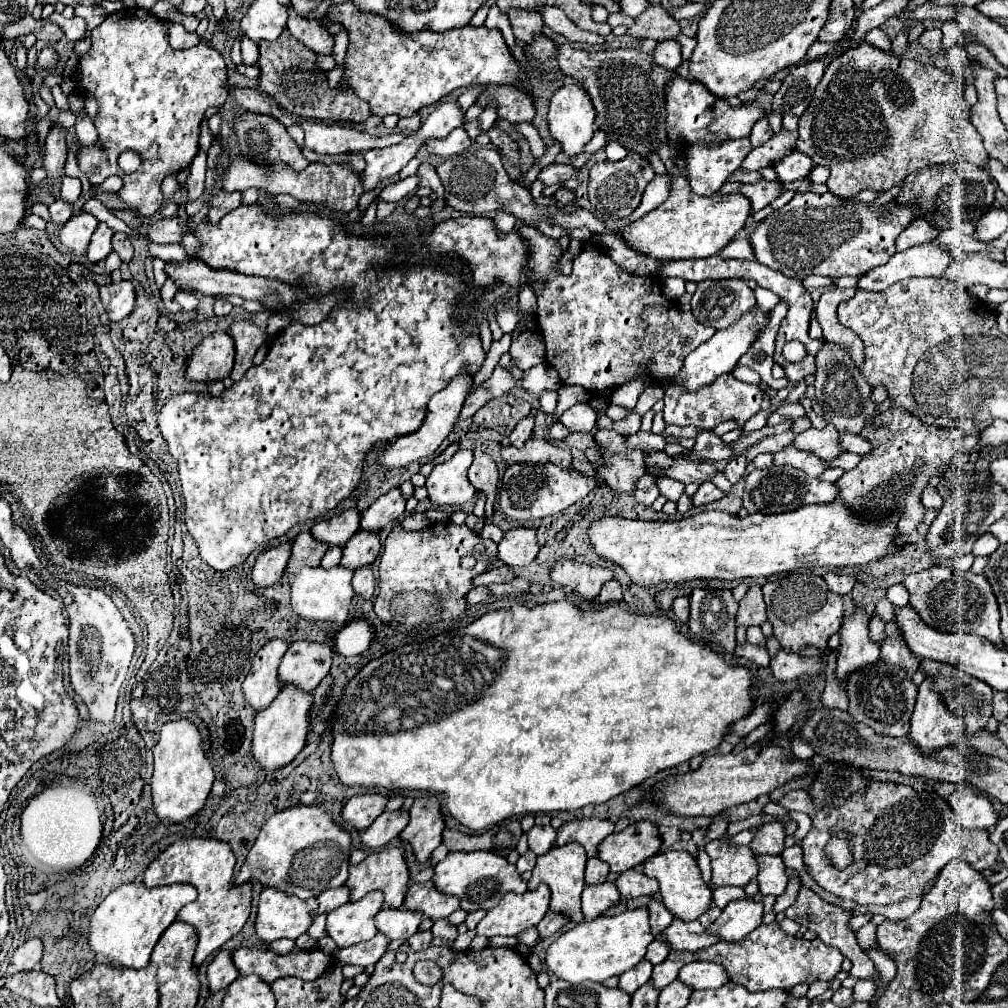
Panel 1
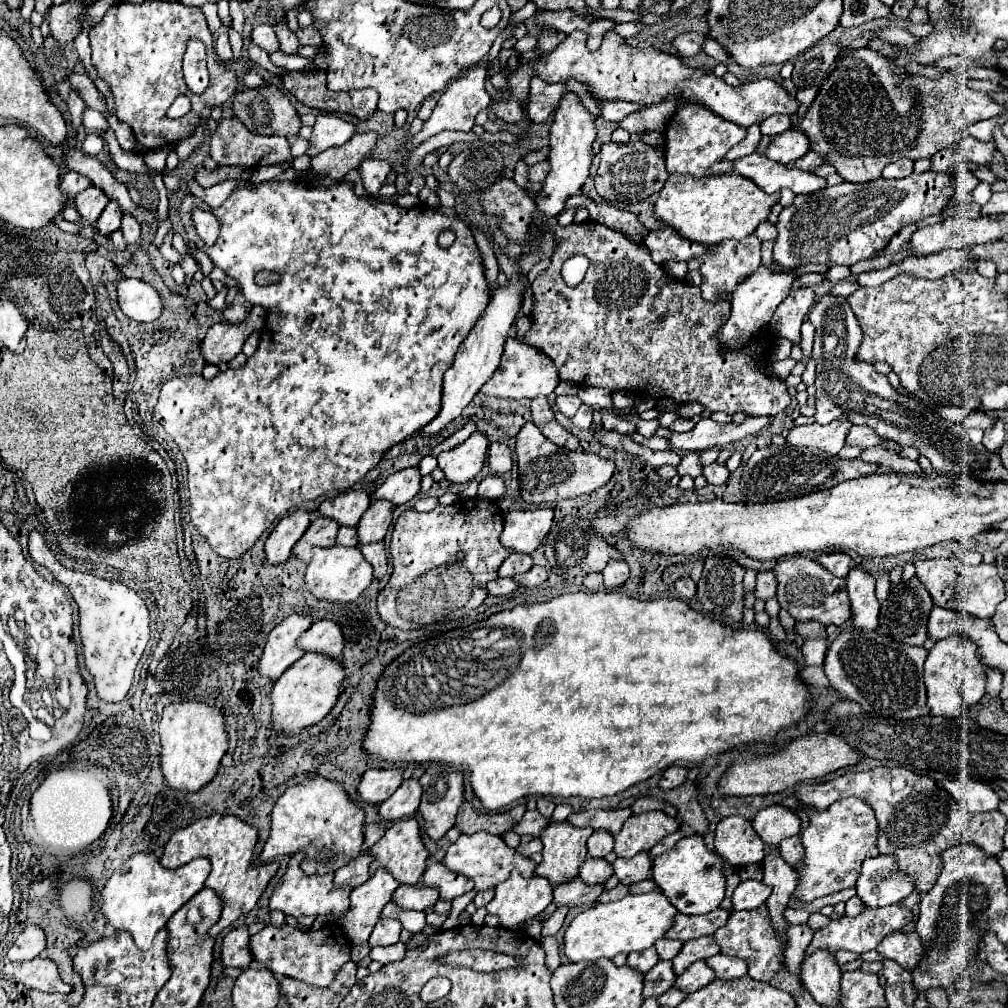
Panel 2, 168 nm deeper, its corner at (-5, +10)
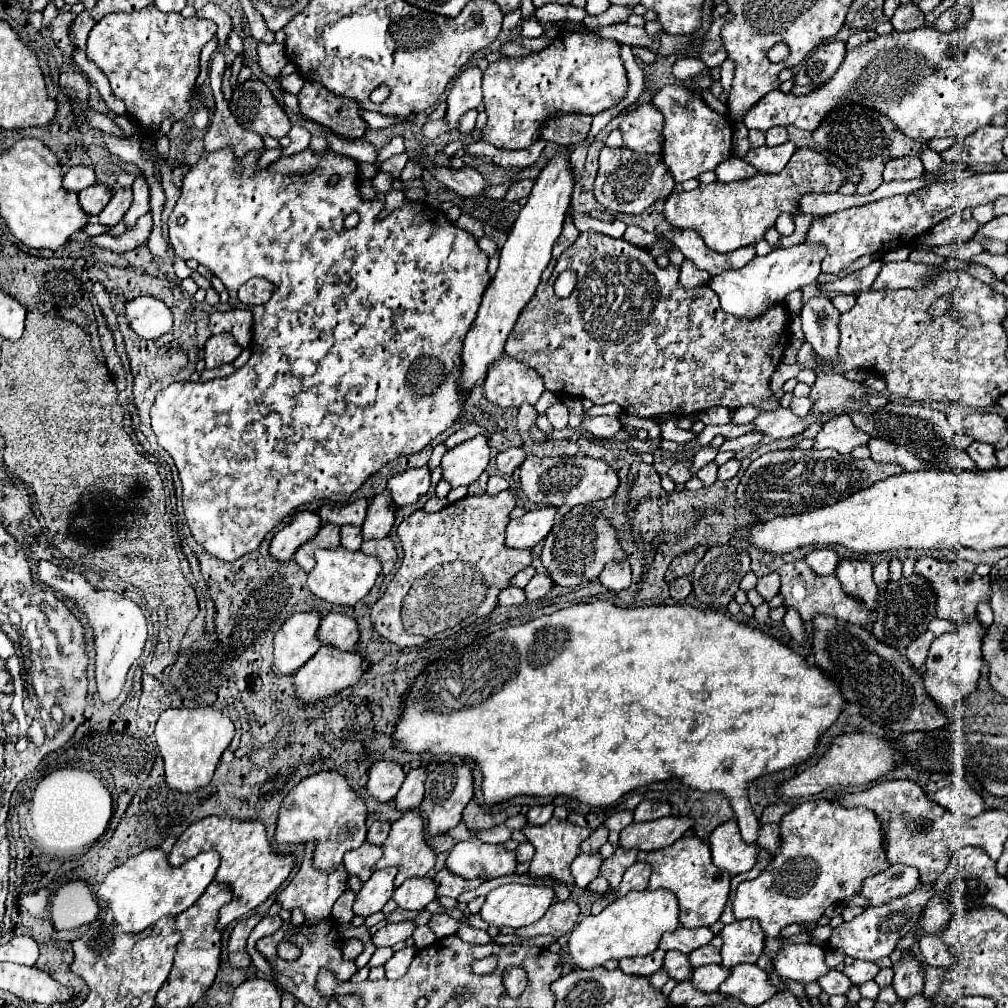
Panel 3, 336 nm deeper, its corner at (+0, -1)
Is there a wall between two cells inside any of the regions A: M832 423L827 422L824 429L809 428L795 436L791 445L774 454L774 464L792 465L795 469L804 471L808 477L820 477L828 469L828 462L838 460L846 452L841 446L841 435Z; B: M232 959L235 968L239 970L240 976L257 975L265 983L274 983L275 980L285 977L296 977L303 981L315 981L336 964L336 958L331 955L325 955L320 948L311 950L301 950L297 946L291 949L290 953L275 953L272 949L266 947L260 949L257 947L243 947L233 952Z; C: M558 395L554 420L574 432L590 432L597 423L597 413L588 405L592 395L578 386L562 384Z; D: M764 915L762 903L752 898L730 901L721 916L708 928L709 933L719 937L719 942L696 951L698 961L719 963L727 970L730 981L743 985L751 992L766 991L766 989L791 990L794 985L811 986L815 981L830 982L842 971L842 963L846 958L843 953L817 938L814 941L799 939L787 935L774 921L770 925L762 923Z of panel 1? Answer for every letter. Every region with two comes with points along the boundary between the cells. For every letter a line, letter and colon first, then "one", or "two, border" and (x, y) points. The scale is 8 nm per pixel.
A: two, border (792, 444), (798, 448), (809, 450), (827, 462)
B: one
C: two, border (587, 404), (585, 402), (572, 404), (558, 420)
D: two, border (761, 921), (739, 940), (720, 940)

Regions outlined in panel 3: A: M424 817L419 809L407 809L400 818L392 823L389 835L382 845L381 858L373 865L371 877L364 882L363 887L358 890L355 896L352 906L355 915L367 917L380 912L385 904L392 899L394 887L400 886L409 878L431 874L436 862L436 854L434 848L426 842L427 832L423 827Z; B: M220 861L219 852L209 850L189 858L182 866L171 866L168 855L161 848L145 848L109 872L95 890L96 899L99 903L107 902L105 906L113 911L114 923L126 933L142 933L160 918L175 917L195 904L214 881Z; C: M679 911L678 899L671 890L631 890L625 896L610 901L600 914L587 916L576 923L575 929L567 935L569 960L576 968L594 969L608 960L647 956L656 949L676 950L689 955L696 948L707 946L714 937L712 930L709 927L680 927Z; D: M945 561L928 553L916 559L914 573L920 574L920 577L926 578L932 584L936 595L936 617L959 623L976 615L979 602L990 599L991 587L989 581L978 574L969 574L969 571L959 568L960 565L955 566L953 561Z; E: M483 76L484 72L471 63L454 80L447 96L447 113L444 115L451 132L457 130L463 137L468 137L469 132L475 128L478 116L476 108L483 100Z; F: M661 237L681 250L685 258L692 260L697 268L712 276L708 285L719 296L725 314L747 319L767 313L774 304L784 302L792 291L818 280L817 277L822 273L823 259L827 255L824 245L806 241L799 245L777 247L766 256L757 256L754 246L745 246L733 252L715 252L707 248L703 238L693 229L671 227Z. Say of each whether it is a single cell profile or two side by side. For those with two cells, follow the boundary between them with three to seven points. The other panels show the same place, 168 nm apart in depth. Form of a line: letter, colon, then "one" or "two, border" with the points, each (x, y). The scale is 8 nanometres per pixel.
A: two, border (372, 871), (393, 865), (397, 870), (393, 878), (394, 886)
B: one
C: two, border (680, 927), (666, 932), (660, 938), (658, 948)
D: one
E: two, border (475, 109), (469, 109), (458, 120), (457, 129)
F: two, border (756, 256), (739, 269), (722, 271), (712, 277)

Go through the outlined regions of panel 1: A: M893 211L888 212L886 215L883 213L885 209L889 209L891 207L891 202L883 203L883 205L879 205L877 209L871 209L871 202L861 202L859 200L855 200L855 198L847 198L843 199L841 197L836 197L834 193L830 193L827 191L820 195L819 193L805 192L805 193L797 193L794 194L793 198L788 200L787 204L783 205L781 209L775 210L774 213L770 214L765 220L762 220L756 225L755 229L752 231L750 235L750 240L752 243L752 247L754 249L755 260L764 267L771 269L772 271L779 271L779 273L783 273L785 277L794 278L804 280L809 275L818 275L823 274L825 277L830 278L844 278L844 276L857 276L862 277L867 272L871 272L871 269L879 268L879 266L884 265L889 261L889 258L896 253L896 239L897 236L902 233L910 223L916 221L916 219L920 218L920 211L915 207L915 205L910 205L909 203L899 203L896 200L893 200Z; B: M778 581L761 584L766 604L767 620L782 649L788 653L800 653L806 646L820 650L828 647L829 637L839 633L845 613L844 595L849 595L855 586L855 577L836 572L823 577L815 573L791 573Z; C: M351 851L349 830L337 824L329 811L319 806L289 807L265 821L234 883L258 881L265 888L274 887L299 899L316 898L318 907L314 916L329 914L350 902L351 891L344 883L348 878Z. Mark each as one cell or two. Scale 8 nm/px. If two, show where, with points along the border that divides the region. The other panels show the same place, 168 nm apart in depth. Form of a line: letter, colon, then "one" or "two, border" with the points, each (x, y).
A: one
B: two, border (823, 577), (822, 579), (825, 584), (833, 592), (842, 595)
C: two, border (343, 885), (340, 884), (326, 888), (315, 897)

